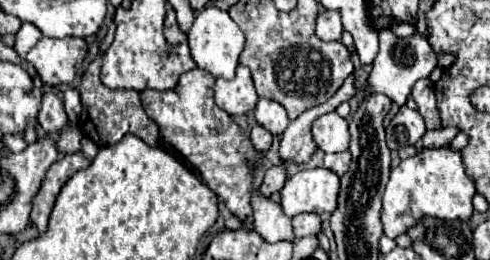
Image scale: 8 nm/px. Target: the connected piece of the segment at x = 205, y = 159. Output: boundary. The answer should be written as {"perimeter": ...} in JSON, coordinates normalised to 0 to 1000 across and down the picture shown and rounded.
{"perimeter":[[[394,265],[369,288],[365,327],[353,350],[288,350],[292,419],[320,473],[333,542],[345,550],[406,665],[414,704],[496,858],[496,881],[516,888],[516,804],[508,788],[512,665],[504,650],[504,612],[516,612],[524,588],[488,481],[439,404],[435,312],[439,296],[414,265]]]}

